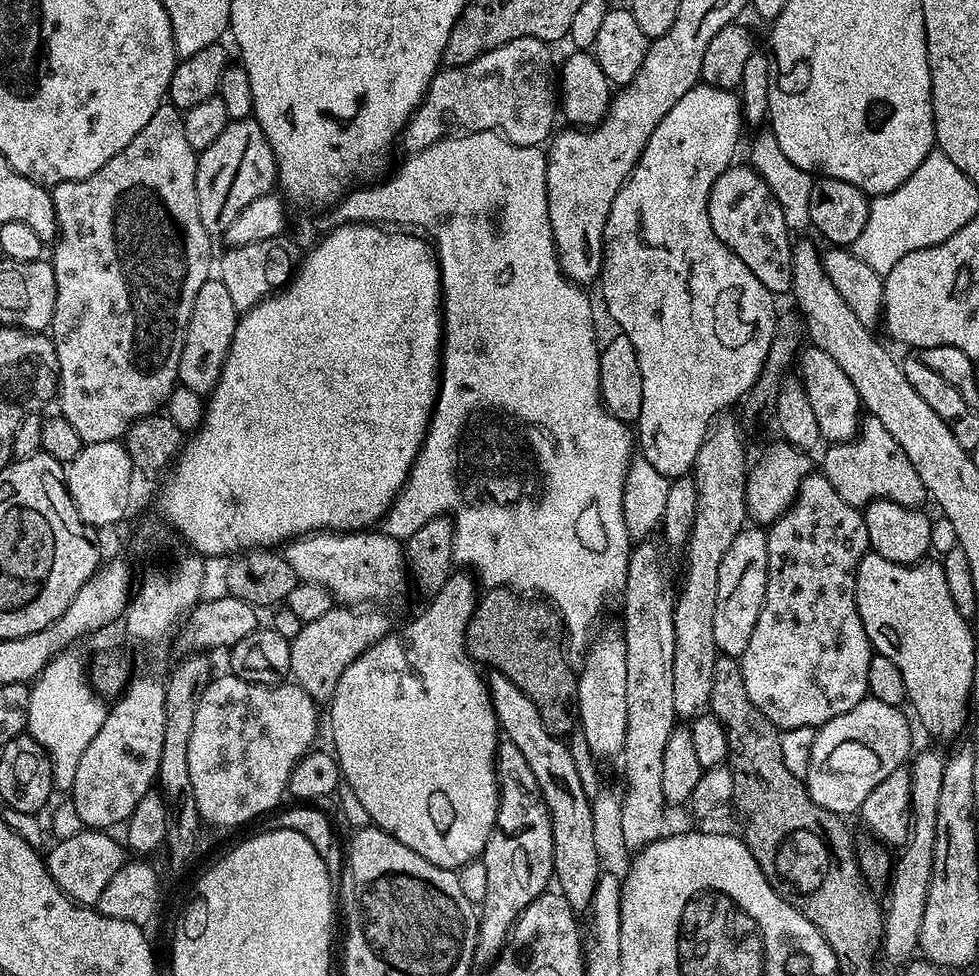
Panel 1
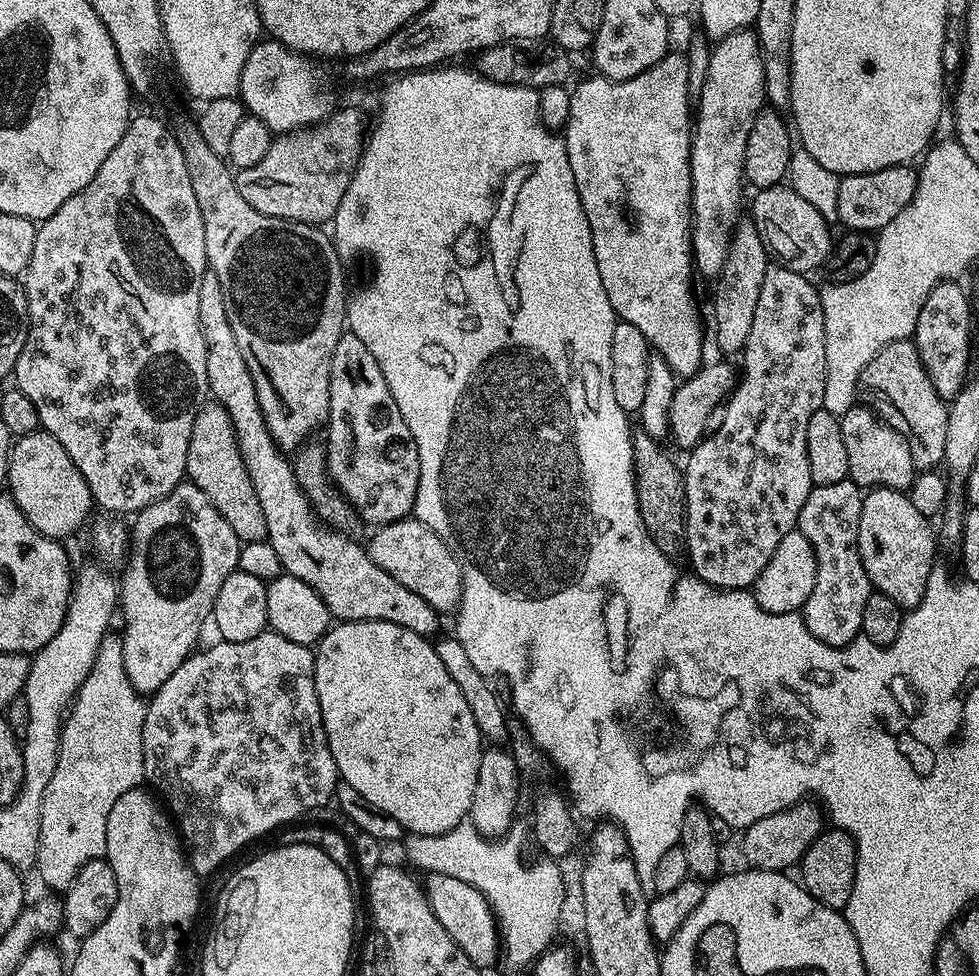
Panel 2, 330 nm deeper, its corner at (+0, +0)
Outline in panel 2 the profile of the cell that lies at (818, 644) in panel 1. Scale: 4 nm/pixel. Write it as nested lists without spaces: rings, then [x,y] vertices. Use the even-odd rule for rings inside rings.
[[[852,480],[830,482],[830,486],[817,484],[800,515],[798,530],[814,546],[818,562],[814,590],[810,590],[810,598],[806,598],[802,609],[804,625],[814,638],[835,648],[844,648],[861,635],[862,610],[866,610],[866,598],[874,590],[858,550],[858,522],[865,503],[865,493]]]

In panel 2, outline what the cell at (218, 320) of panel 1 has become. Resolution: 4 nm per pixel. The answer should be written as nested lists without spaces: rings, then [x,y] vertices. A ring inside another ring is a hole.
[[[211,270],[204,273],[198,290],[198,322],[206,342],[206,378],[211,399],[230,414],[242,462],[246,462],[250,482],[254,482],[254,494],[258,494],[262,514],[266,514],[267,541],[278,553],[281,569],[287,575],[302,578],[302,582],[326,602],[329,617],[337,621],[394,622],[406,626],[406,630],[414,630],[419,636],[435,637],[441,631],[441,613],[435,612],[430,602],[414,594],[414,590],[406,590],[398,578],[390,578],[382,566],[371,560],[359,539],[333,532],[312,509],[307,494],[298,486],[292,460],[281,452],[270,430],[266,430],[266,418],[262,418],[258,394],[254,394],[254,378],[250,378],[250,370],[246,370],[230,318],[226,318],[226,298],[222,298],[218,274]]]

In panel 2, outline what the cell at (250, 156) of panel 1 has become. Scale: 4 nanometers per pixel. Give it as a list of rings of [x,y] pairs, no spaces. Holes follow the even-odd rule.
[[[337,107],[327,120],[311,124],[309,128],[299,128],[297,132],[277,135],[270,150],[266,150],[262,162],[249,168],[241,168],[235,173],[238,194],[242,194],[242,198],[246,198],[246,202],[250,202],[250,206],[254,206],[254,210],[262,214],[270,214],[283,220],[297,220],[303,224],[327,225],[335,217],[346,194],[346,186],[350,186],[354,170],[364,153],[365,143],[366,124],[364,128],[363,114],[356,108]]]

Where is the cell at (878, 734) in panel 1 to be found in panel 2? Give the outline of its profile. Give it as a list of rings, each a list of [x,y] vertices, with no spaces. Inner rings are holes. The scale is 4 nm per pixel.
[[[801,802],[781,812],[770,814],[743,829],[744,860],[748,863],[745,865],[762,872],[784,872],[791,864],[792,867],[799,865],[804,851],[820,837],[825,828],[825,817],[821,809],[812,802]]]

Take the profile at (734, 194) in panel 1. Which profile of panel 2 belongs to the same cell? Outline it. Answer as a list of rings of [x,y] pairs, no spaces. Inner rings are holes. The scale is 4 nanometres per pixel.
[[[769,266],[766,278],[762,278],[762,290],[758,293],[758,306],[754,310],[754,322],[750,325],[750,338],[746,338],[746,346],[742,353],[744,372],[739,373],[738,383],[732,395],[725,403],[724,415],[719,417],[716,432],[709,431],[696,447],[687,453],[688,461],[682,464],[684,478],[684,547],[686,557],[692,563],[691,571],[700,580],[705,580],[714,588],[725,590],[748,590],[755,585],[758,574],[766,570],[766,562],[774,558],[774,550],[778,550],[778,542],[786,538],[786,534],[797,531],[802,514],[802,506],[806,506],[806,498],[814,487],[810,478],[810,462],[806,454],[806,425],[819,408],[824,407],[824,391],[826,390],[826,342],[824,341],[824,319],[822,318],[822,302],[820,288],[812,285],[807,275],[795,272],[783,266]]]

